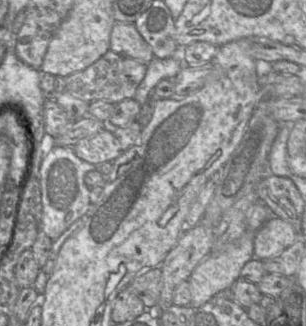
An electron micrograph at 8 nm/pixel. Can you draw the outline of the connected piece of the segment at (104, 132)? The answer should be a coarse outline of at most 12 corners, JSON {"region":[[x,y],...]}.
{"region":[[111,127],[80,141],[73,150],[92,164],[122,153]]}

